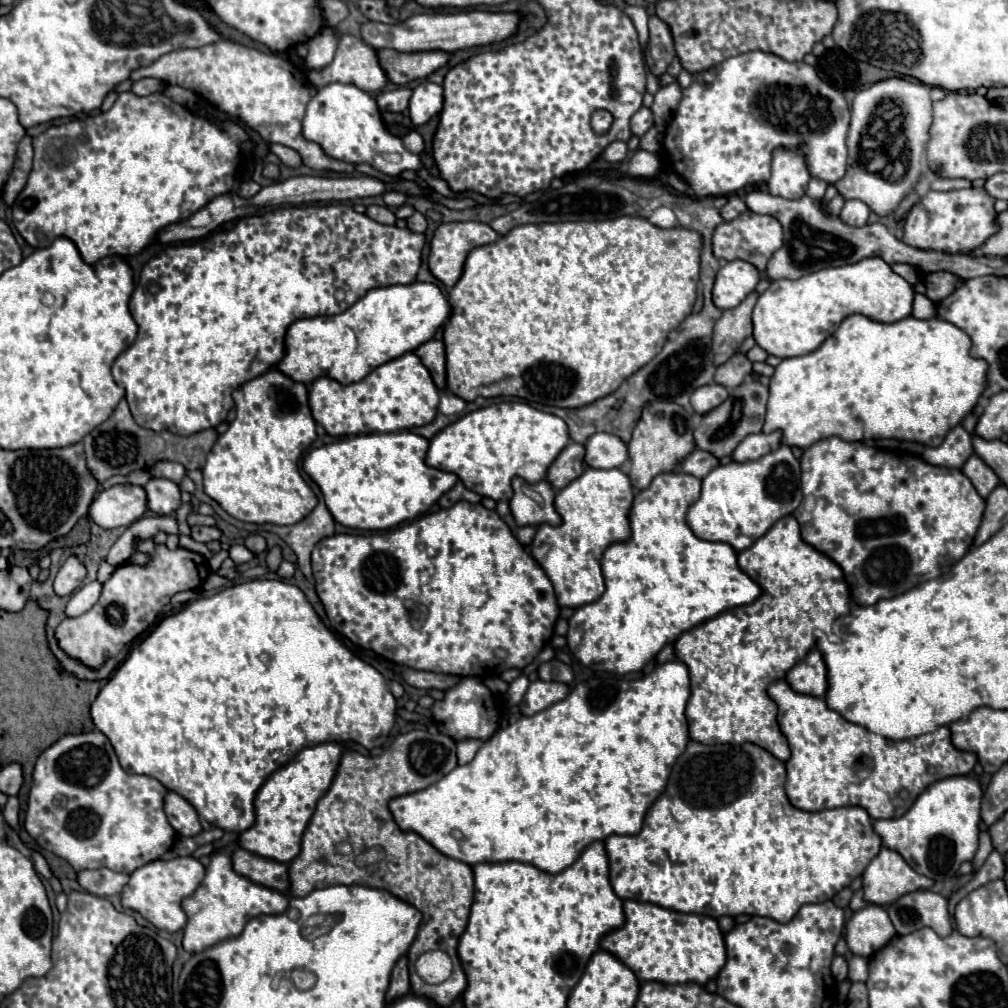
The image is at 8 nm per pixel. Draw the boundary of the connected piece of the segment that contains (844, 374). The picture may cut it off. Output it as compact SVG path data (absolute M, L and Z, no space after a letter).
M862 314L848 316L822 346L804 356L784 358L770 378L770 398L764 420L764 434L782 432L786 446L808 446L820 438L840 436L846 442L894 438L940 446L950 428L974 408L986 384L986 362L970 356L970 338L958 326L940 318L916 320L912 316L894 324L874 322Z

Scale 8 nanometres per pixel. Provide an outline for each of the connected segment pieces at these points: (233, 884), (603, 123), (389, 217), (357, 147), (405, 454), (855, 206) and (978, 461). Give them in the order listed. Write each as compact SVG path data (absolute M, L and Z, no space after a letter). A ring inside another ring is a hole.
M234 844L212 854L212 862L206 868L206 878L202 880L194 894L182 900L182 908L188 916L188 922L184 926L182 948L190 954L206 950L216 942L222 942L224 938L232 938L232 934L240 934L240 930L244 930L244 922L248 918L256 918L256 914L282 914L288 908L290 900L286 894L258 886L232 870L230 862L232 850Z
M598 110L594 116L592 116L592 128L600 134L604 134L608 130L608 112L604 110Z
M368 206L366 214L368 214L374 222L380 222L380 224L388 224L388 226L390 226L390 224L396 222L394 212L392 212L390 208L386 208L386 206Z
M328 84L320 88L306 106L302 134L306 140L316 142L330 158L350 164L370 164L390 176L398 176L402 170L418 170L422 166L420 156L406 152L402 140L384 128L376 100L356 86ZM390 154L398 154L400 160L390 162Z
M412 432L348 436L310 450L302 468L322 490L336 522L358 530L386 530L424 514L456 484L456 474L430 468L424 462L426 450L428 440Z
M846 200L840 212L842 222L850 226L864 226L868 222L868 216L870 216L870 208L860 200Z
M972 454L972 458L968 458L968 462L960 470L964 470L982 498L988 498L988 494L1000 484L1000 478L994 474L994 470L976 454Z

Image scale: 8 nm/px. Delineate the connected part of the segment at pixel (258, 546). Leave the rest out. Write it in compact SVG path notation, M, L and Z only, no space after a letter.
M251 534L245 540L245 546L255 555L267 549L266 540L259 534Z

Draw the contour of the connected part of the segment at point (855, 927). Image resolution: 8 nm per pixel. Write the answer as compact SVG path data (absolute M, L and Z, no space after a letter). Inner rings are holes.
M868 904L852 914L846 922L846 944L856 956L872 956L896 936L888 912L880 906Z

